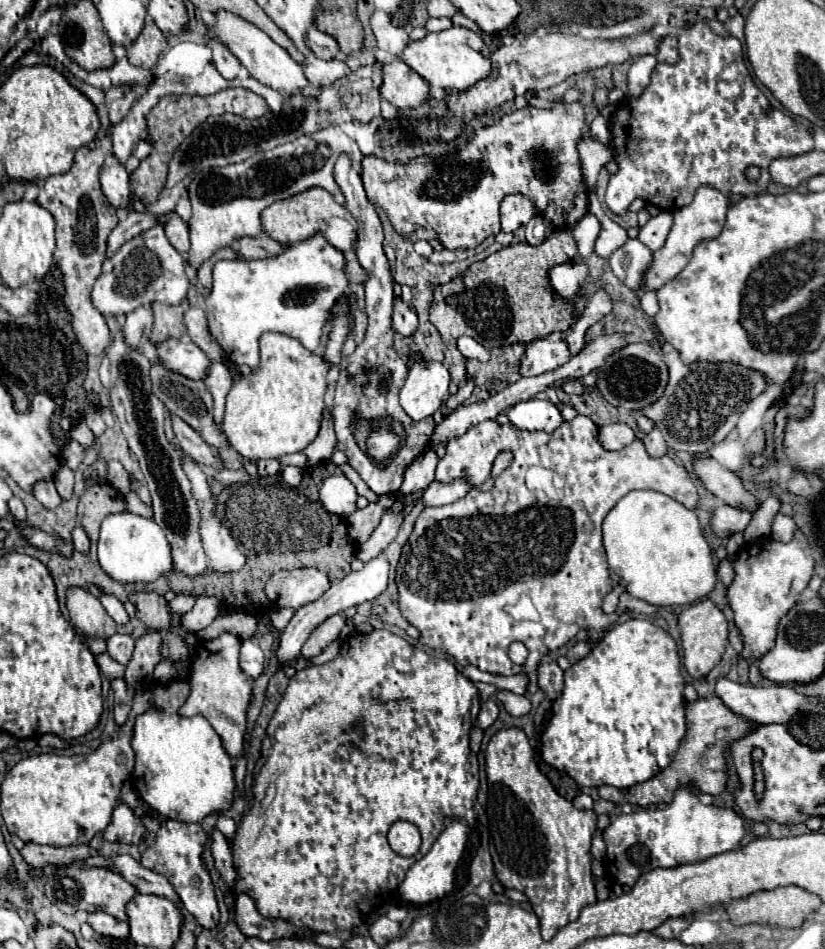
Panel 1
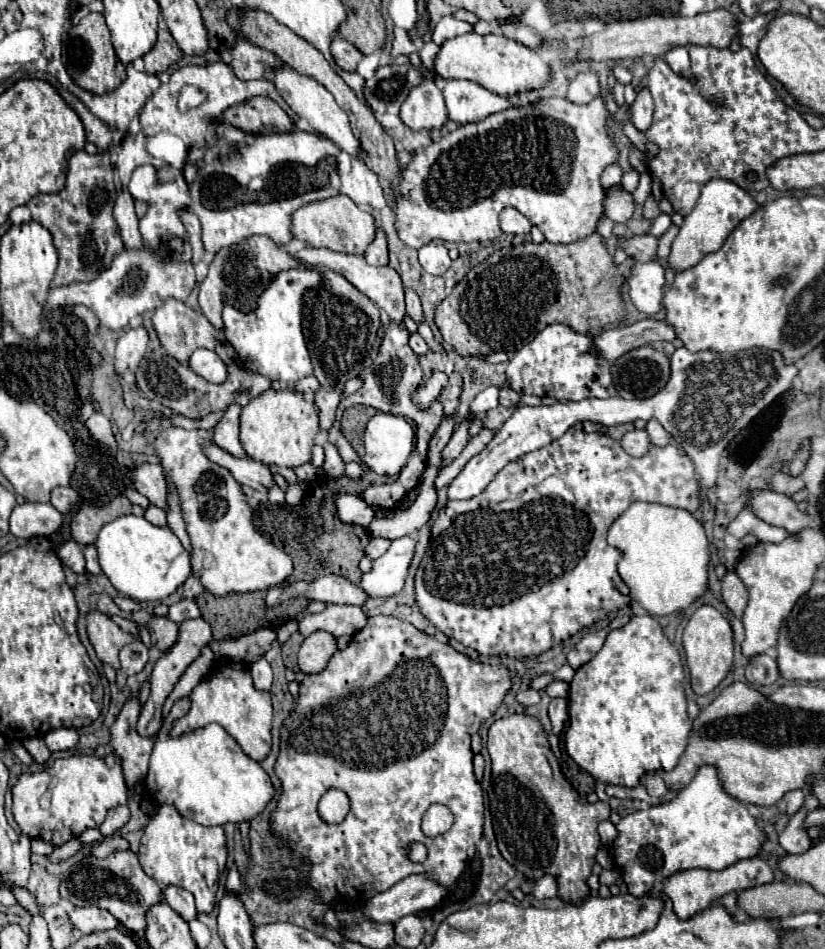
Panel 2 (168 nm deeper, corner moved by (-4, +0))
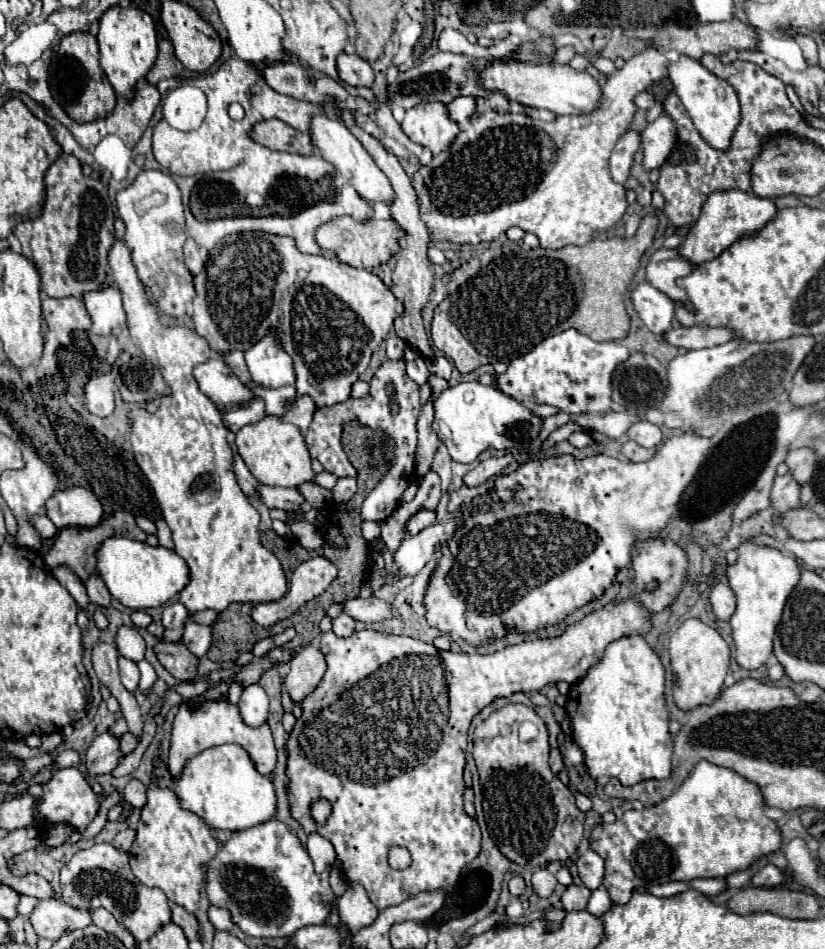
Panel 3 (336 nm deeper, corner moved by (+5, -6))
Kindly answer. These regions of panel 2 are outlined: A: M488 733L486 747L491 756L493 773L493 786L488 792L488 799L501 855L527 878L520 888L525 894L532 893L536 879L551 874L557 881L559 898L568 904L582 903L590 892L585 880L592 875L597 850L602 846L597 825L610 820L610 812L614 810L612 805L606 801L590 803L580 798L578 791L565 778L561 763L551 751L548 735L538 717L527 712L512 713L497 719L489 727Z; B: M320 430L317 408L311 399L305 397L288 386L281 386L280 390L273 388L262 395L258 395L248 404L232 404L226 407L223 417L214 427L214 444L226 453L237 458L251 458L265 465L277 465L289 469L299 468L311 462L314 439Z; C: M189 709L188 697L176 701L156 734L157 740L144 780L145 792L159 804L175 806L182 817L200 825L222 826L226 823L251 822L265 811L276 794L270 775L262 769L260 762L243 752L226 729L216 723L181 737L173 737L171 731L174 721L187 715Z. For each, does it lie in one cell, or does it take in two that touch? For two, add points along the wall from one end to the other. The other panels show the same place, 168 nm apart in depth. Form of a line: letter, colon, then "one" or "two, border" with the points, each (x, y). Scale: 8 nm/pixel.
A: one
B: two, border (242, 405), (239, 415), (239, 441), (248, 457)
C: one

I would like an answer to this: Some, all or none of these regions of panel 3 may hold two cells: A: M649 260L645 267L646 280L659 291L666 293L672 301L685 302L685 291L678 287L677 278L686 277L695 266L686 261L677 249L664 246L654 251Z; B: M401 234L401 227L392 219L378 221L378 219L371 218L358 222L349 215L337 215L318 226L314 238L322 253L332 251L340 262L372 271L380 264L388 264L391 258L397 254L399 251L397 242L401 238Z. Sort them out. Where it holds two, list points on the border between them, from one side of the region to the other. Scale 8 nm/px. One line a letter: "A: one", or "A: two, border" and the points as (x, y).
A: one
B: one

